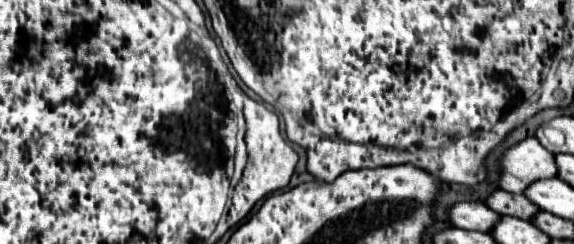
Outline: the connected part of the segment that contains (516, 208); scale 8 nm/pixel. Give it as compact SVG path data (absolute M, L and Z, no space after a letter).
M496 190L486 200L486 206L490 206L492 210L496 210L502 216L516 216L516 218L528 220L528 222L540 212L540 208L534 202L530 202L524 194L510 194L504 190Z

